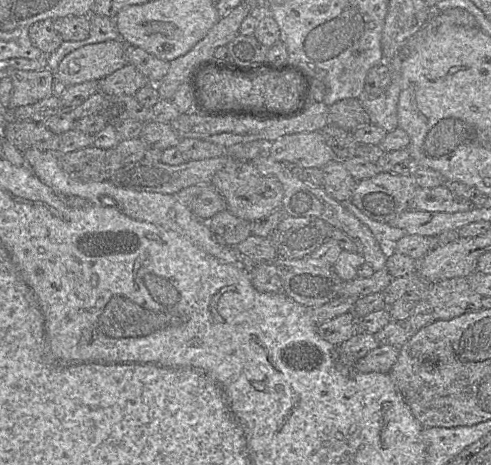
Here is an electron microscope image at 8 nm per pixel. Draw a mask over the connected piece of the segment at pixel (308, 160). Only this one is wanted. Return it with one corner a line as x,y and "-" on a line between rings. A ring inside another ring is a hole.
321,131
284,135
268,144
268,155
277,162
291,162
304,168
320,168
335,160

